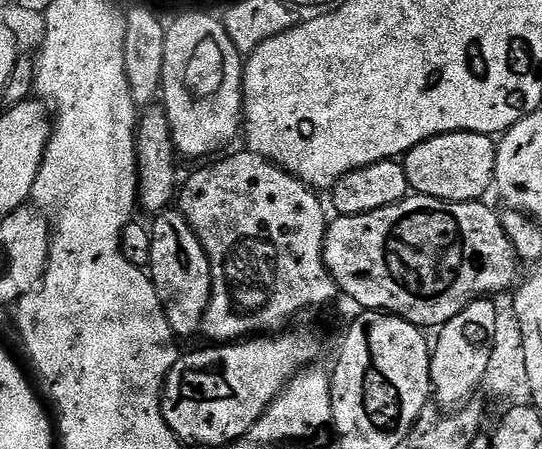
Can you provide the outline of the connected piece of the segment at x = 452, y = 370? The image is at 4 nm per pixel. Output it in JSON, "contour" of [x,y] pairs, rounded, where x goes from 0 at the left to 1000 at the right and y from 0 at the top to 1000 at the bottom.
{"contour":[[[884,664],[862,677],[847,704],[804,737],[806,762],[803,753],[795,771],[795,878],[808,906],[849,909],[878,880],[873,875],[880,866],[889,866],[921,715],[917,682],[910,673],[915,670]]]}

